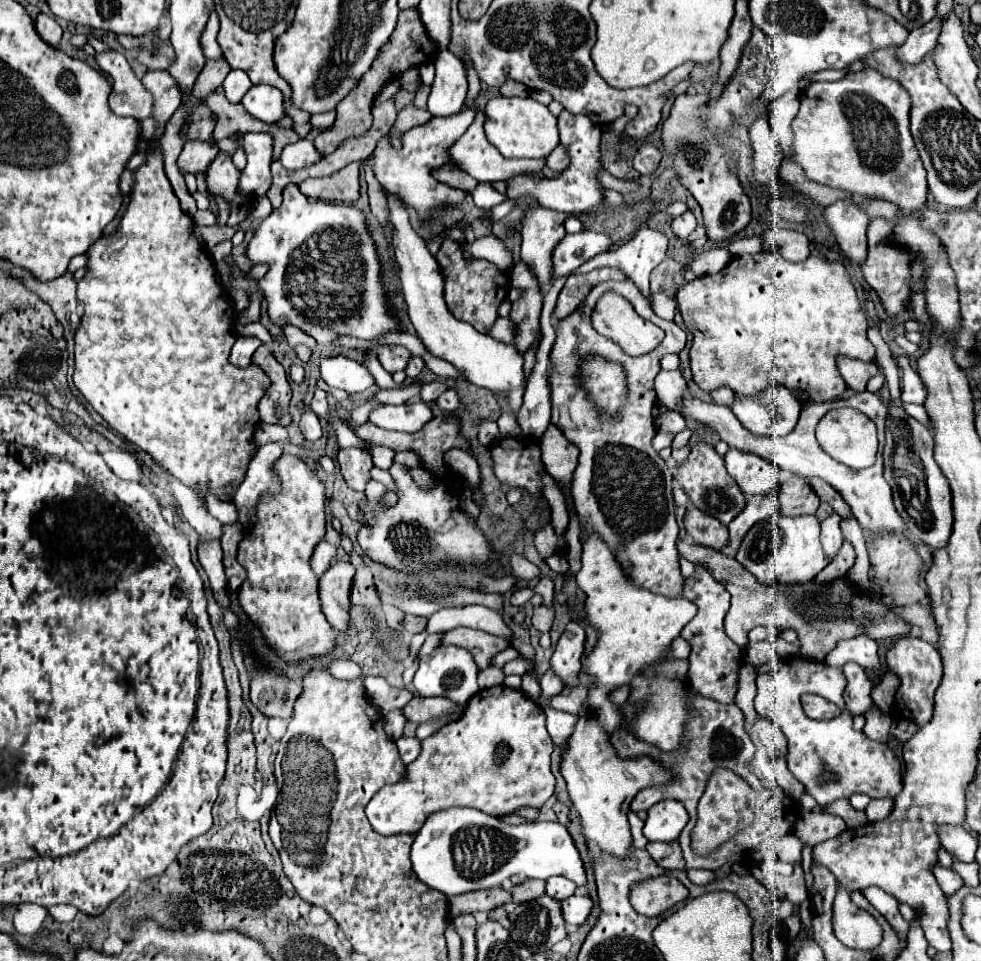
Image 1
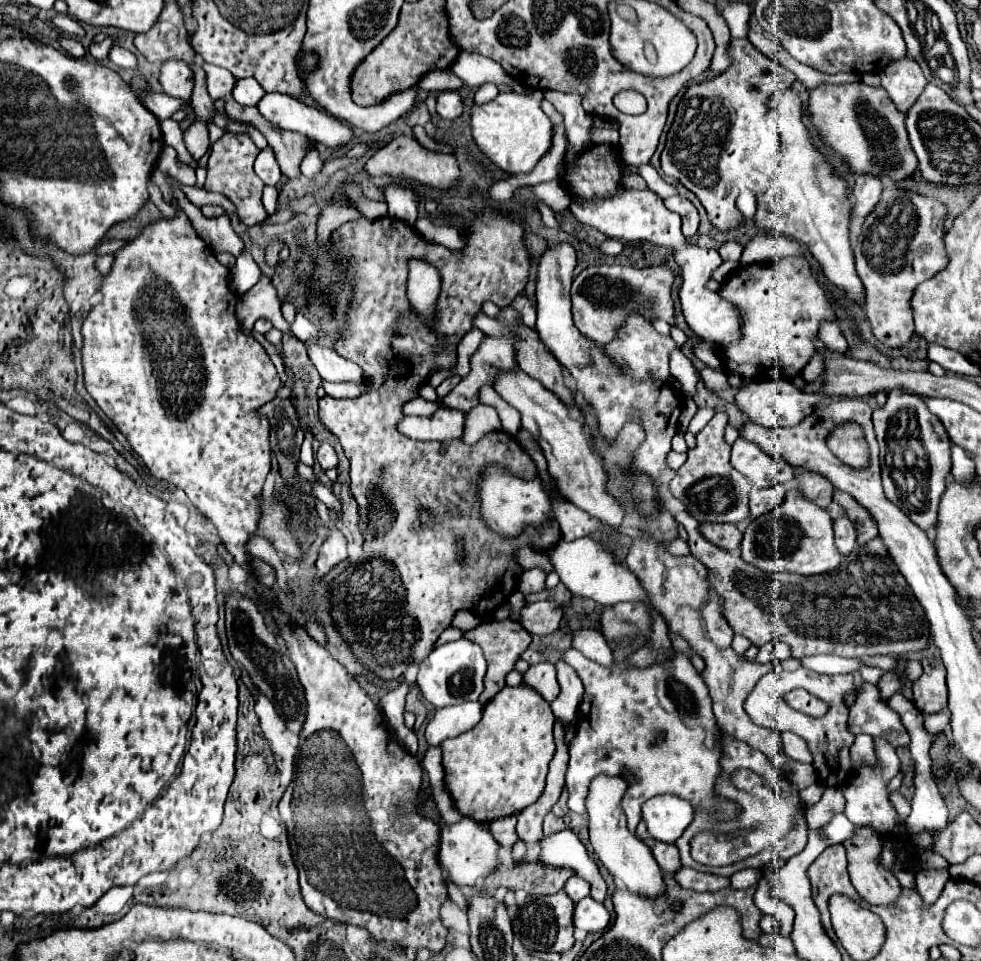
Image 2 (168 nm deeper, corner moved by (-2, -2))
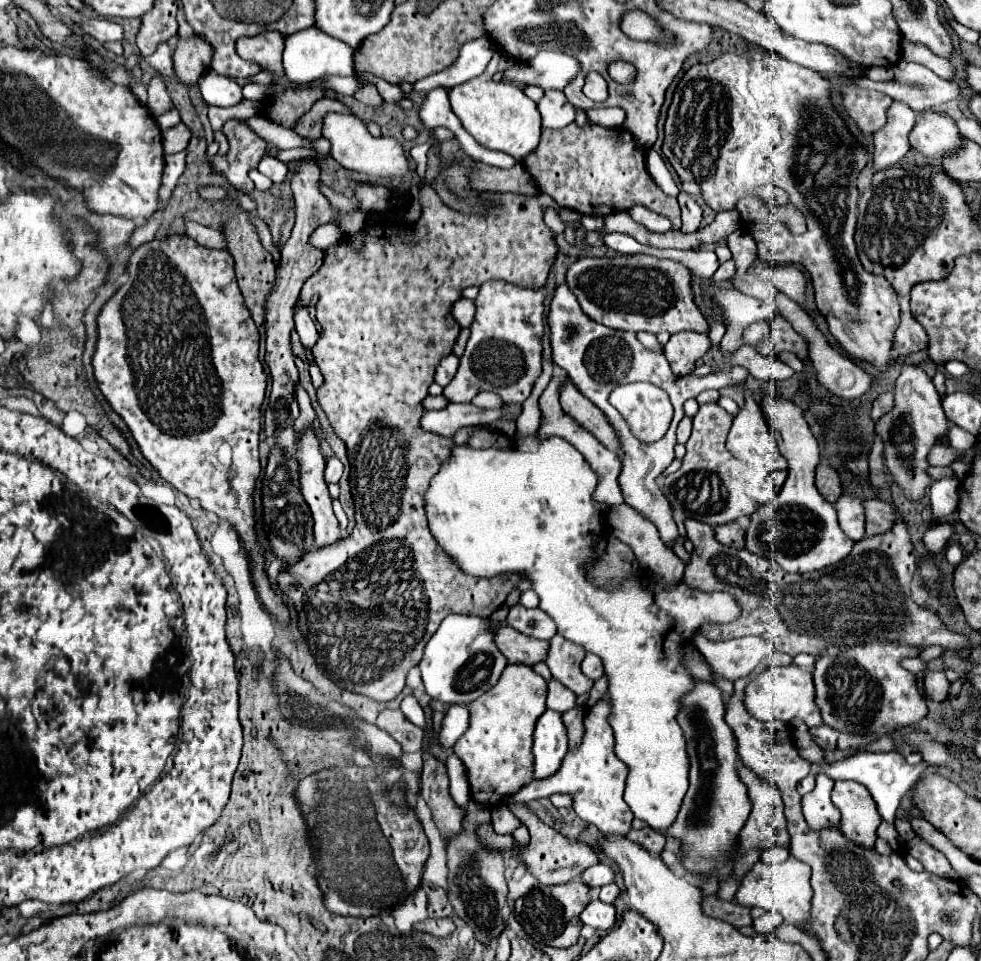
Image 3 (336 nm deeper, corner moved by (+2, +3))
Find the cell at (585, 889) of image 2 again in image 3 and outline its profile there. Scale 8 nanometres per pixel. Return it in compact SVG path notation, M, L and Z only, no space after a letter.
M595 864L581 874L581 880L583 880L583 884L587 884L591 888L601 888L601 886L613 882L613 870L605 864Z

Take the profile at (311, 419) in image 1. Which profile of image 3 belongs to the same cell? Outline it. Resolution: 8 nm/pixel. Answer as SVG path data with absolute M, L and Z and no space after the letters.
M337 456L327 458L327 462L325 462L325 480L327 480L327 482L339 482L341 472L343 472L341 460L339 460Z

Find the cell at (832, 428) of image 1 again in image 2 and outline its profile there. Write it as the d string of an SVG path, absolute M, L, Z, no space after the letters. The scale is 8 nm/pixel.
M853 425L831 433L827 443L841 461L847 461L847 465L867 465L867 443L863 441L863 433Z

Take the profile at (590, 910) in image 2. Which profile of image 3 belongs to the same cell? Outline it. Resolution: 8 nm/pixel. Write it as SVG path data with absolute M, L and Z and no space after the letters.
M591 900L587 908L581 912L581 922L597 928L597 930L609 930L615 924L615 908L613 904L603 904L601 900Z

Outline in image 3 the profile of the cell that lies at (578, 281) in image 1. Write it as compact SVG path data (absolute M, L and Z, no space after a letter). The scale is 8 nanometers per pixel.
M643 254L615 256L615 258L581 258L569 266L567 286L575 294L581 310L607 328L627 330L627 332L651 332L651 334L657 334L661 330L667 330L671 334L681 330L707 332L707 322L699 312L699 308L693 304L689 268L675 260L659 260Z

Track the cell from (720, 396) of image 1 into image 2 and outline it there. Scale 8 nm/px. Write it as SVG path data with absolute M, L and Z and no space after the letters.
M705 367L705 369L701 371L701 379L703 379L703 383L705 383L707 389L717 391L717 393L719 393L721 389L729 387L727 375L725 375L723 371L717 371L717 369L711 369L711 367Z

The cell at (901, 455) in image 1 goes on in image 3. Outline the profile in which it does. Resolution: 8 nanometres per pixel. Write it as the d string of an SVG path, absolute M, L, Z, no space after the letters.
M905 366L901 370L901 376L893 386L893 396L895 404L891 412L875 424L875 434L881 436L885 444L883 460L893 482L901 488L907 500L921 502L931 486L931 478L927 478L927 468L931 466L927 456L931 448L939 444L939 436L947 434L949 422L943 414L939 392L935 390L931 378L917 366Z

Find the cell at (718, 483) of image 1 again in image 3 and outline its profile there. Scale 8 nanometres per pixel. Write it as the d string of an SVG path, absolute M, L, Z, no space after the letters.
M717 402L699 406L699 412L693 418L691 438L685 444L687 454L683 458L683 464L675 474L669 474L665 478L663 486L663 494L675 510L683 510L687 518L695 518L709 526L727 524L739 516L751 516L755 512L755 502L745 494L743 482L739 478L743 462L735 460L725 448L729 428L731 416Z

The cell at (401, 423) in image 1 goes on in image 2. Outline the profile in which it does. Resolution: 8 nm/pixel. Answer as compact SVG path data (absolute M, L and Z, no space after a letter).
M439 409L431 417L405 417L399 423L399 431L419 441L449 441L463 439L465 413L457 409Z

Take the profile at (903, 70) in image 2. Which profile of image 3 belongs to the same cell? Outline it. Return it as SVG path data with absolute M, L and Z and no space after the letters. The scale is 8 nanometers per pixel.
M893 100L887 110L887 124L879 132L873 134L873 166L871 172L879 172L883 168L895 166L907 152L909 142L907 134L915 124L915 112L903 100Z

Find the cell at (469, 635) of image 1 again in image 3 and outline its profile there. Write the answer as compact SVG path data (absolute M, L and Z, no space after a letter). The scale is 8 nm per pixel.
M497 626L495 628L495 644L507 656L509 664L527 664L533 666L535 662L545 660L549 642L535 640L531 636L523 636L521 632L513 630L511 626Z

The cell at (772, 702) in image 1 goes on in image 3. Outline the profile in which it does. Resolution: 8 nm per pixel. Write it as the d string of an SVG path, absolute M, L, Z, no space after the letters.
M792 661L789 666L765 668L755 680L747 684L747 696L743 698L743 704L747 704L747 712L751 712L751 716L763 722L771 720L791 722L799 718L801 722L807 724L807 728L823 726L823 720L819 716L819 706L815 704L814 667L815 662L809 666L795 666Z

